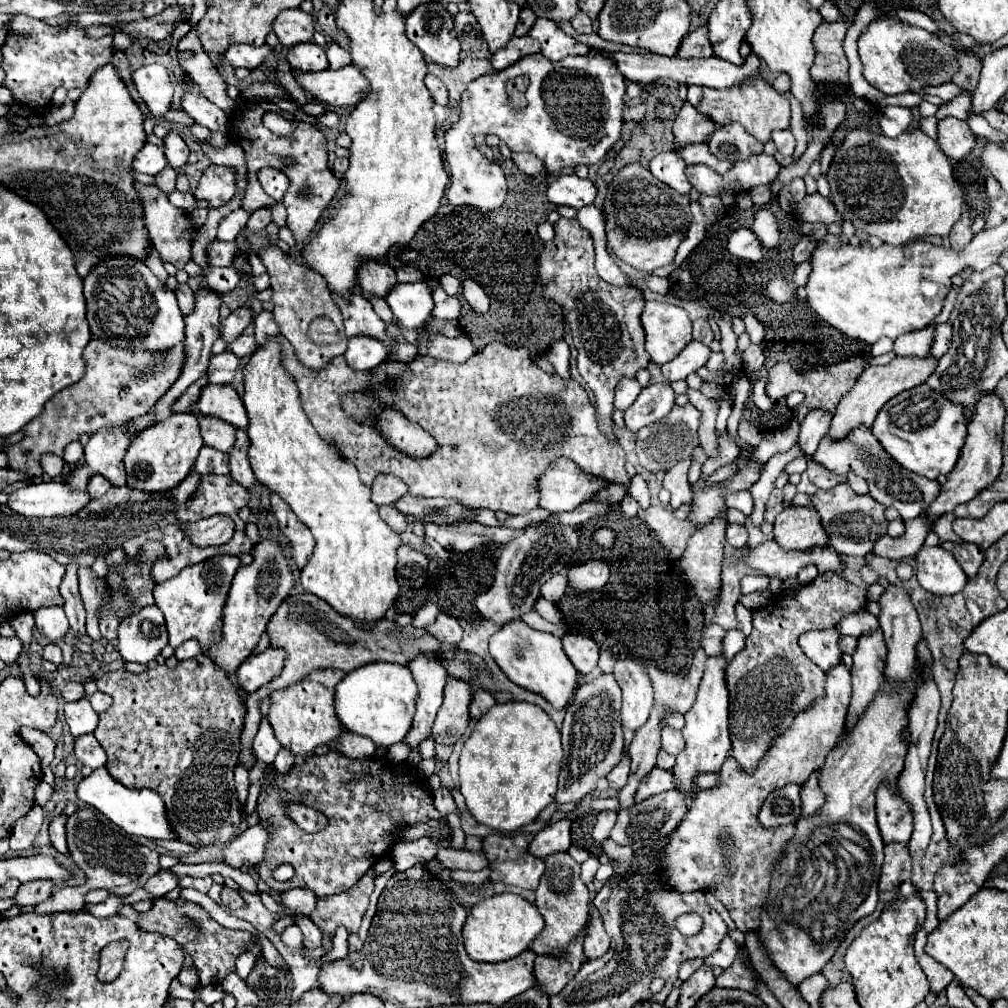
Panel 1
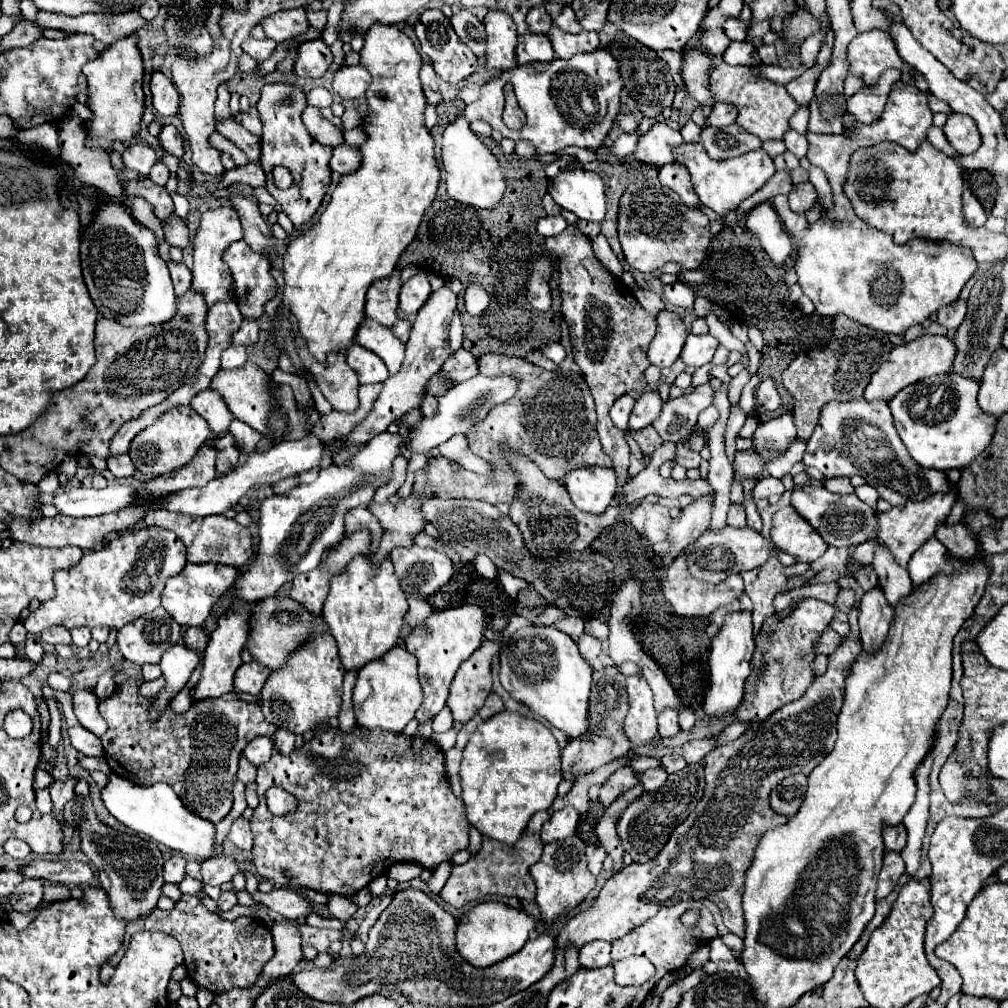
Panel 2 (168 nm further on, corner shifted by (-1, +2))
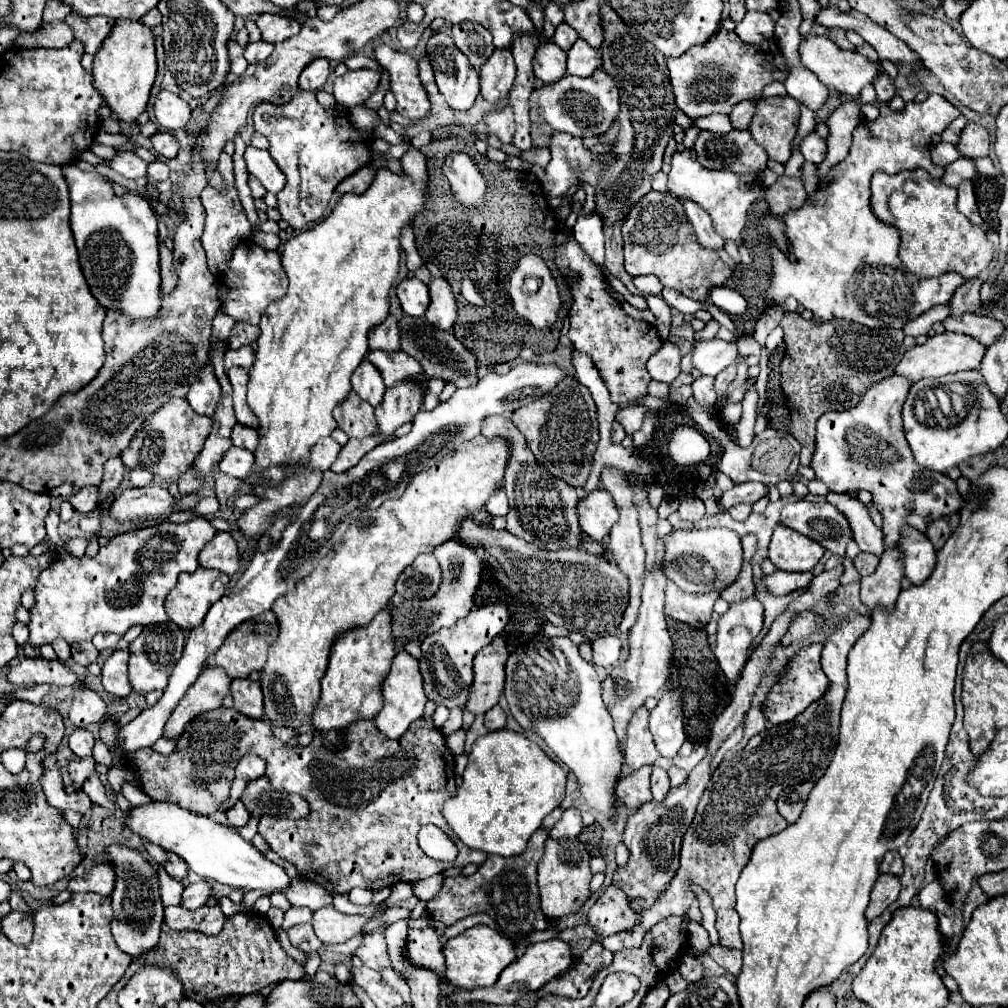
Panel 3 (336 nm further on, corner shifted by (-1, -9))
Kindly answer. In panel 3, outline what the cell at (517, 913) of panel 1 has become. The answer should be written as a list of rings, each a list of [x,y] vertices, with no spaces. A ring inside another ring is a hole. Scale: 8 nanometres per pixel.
[[[479,924],[479,926],[469,928],[467,932],[455,936],[455,938],[447,940],[443,954],[445,954],[445,964],[447,964],[445,978],[453,986],[473,990],[479,986],[493,986],[495,980],[499,978],[501,970],[507,968],[517,958],[517,946],[507,936],[495,932],[489,926]]]

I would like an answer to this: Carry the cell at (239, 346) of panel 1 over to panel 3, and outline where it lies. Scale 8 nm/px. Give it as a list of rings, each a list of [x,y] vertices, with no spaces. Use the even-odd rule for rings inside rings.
[[[235,324],[235,332],[231,334],[229,340],[229,348],[231,350],[239,350],[241,346],[253,346],[255,340],[259,336],[259,328],[257,326],[249,326],[249,324]]]

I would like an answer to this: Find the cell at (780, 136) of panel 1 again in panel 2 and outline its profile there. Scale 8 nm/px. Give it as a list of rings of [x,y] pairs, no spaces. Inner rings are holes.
[[[787,131],[785,133],[785,145],[787,145],[787,149],[791,151],[791,153],[795,153],[799,159],[801,157],[805,157],[807,155],[807,149],[809,149],[809,141],[807,141],[807,137],[805,135],[801,135],[801,133],[797,133],[797,131]]]

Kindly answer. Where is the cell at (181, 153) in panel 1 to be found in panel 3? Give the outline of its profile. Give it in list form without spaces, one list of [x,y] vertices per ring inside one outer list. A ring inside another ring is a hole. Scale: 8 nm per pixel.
[[[157,132],[153,138],[153,150],[157,152],[159,158],[165,158],[165,160],[171,160],[177,156],[179,152],[179,142],[175,138],[173,132]]]

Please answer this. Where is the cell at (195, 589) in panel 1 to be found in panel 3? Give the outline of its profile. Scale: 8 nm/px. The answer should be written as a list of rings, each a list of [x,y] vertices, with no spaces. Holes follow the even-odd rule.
[[[197,568],[193,574],[183,574],[177,586],[165,598],[165,612],[181,630],[193,630],[203,624],[211,604],[229,588],[229,578],[223,572]]]

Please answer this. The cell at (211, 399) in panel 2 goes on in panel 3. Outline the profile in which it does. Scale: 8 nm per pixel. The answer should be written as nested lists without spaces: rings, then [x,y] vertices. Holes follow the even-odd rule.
[[[207,364],[207,368],[199,374],[199,380],[191,386],[191,392],[187,394],[187,402],[197,414],[213,418],[219,402],[219,394],[221,394],[219,382],[215,380],[211,364]]]

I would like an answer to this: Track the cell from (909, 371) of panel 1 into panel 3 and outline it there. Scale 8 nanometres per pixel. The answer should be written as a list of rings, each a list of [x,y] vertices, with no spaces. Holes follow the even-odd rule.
[[[943,332],[943,334],[931,336],[925,344],[913,346],[911,350],[907,350],[893,374],[903,376],[913,384],[915,380],[921,380],[921,378],[939,378],[939,376],[953,374],[953,372],[975,370],[975,368],[979,368],[983,354],[985,354],[985,346],[975,342],[975,338],[953,334],[953,332]]]

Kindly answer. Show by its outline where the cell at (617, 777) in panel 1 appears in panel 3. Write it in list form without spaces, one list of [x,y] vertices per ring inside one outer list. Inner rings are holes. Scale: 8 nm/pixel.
[[[643,766],[631,772],[629,776],[623,776],[615,786],[617,800],[629,808],[639,808],[641,804],[653,800],[649,790],[649,776],[651,776],[651,766]]]

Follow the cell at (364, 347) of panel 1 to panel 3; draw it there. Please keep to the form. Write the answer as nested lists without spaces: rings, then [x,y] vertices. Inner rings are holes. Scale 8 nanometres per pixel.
[[[363,360],[359,364],[359,368],[351,376],[351,384],[353,384],[353,390],[371,406],[377,406],[381,402],[385,384],[379,370],[369,360]]]

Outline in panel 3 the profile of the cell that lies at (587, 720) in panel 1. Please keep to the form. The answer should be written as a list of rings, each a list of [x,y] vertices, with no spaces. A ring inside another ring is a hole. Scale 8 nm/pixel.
[[[659,564],[657,568],[649,570],[645,576],[645,584],[643,584],[643,604],[639,610],[639,618],[635,622],[635,626],[631,628],[629,634],[629,658],[619,664],[613,674],[609,674],[603,680],[603,702],[609,704],[617,704],[617,736],[619,742],[625,740],[627,734],[627,726],[629,726],[629,718],[633,716],[633,712],[645,704],[645,700],[649,696],[659,698],[665,690],[665,682],[669,678],[669,664],[671,664],[671,656],[673,656],[673,644],[667,632],[667,624],[665,624],[665,612],[663,612],[663,592],[667,586],[667,574],[663,564]]]

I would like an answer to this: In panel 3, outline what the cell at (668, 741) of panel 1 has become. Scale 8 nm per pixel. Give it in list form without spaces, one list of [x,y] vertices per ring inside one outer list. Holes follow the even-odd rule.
[[[665,690],[659,704],[651,710],[649,730],[661,756],[673,758],[685,742],[683,712],[679,702],[679,690]]]

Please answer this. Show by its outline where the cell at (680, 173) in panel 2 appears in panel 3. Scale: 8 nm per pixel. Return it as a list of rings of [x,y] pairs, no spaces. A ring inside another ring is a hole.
[[[681,198],[681,204],[683,204],[683,208],[685,208],[685,214],[687,214],[689,222],[693,224],[693,230],[695,230],[695,234],[697,234],[699,244],[703,244],[705,248],[719,250],[719,248],[723,246],[723,238],[713,230],[709,214],[707,214],[699,204],[695,204],[695,202],[691,202],[691,200]]]

